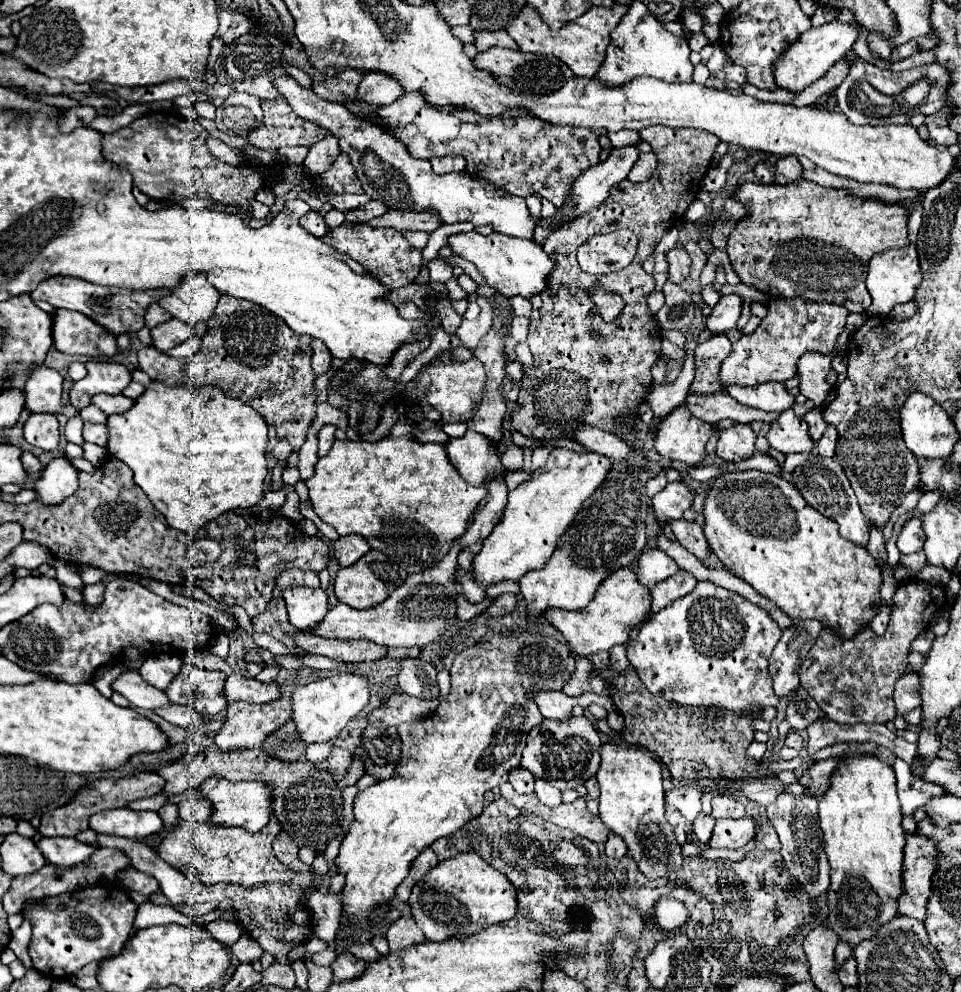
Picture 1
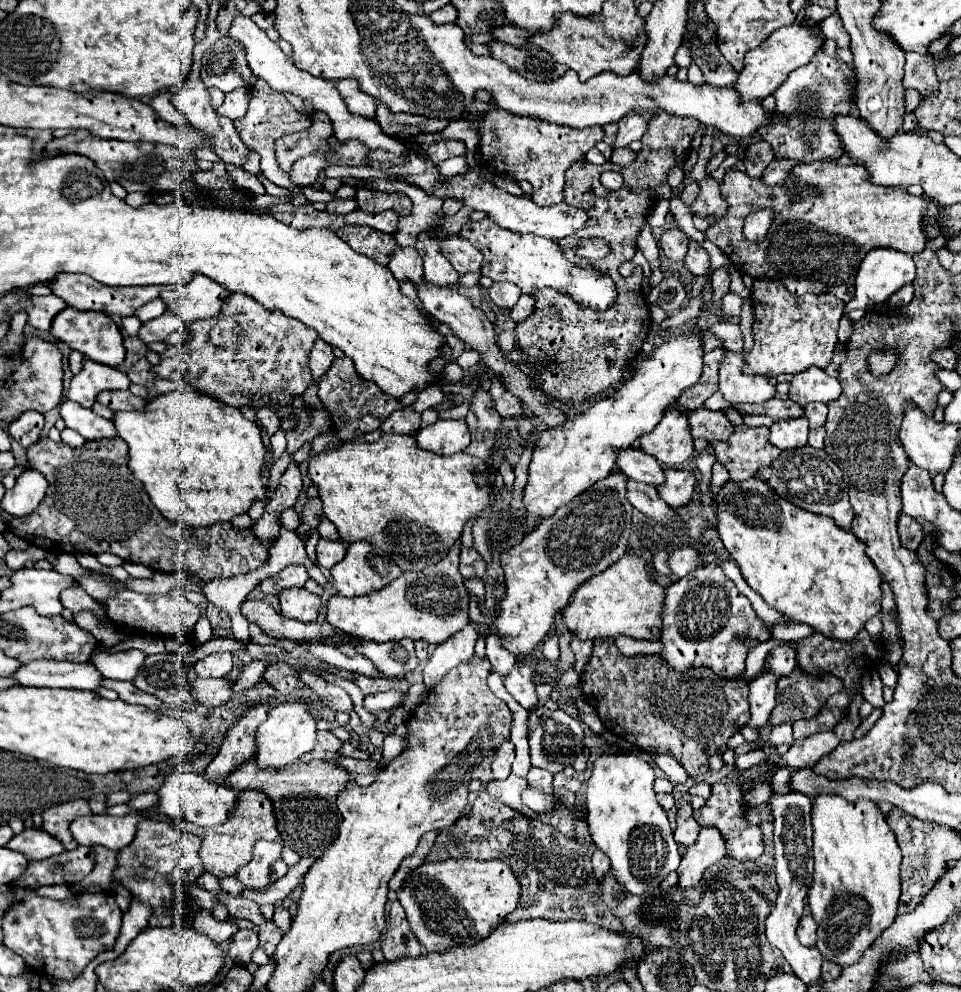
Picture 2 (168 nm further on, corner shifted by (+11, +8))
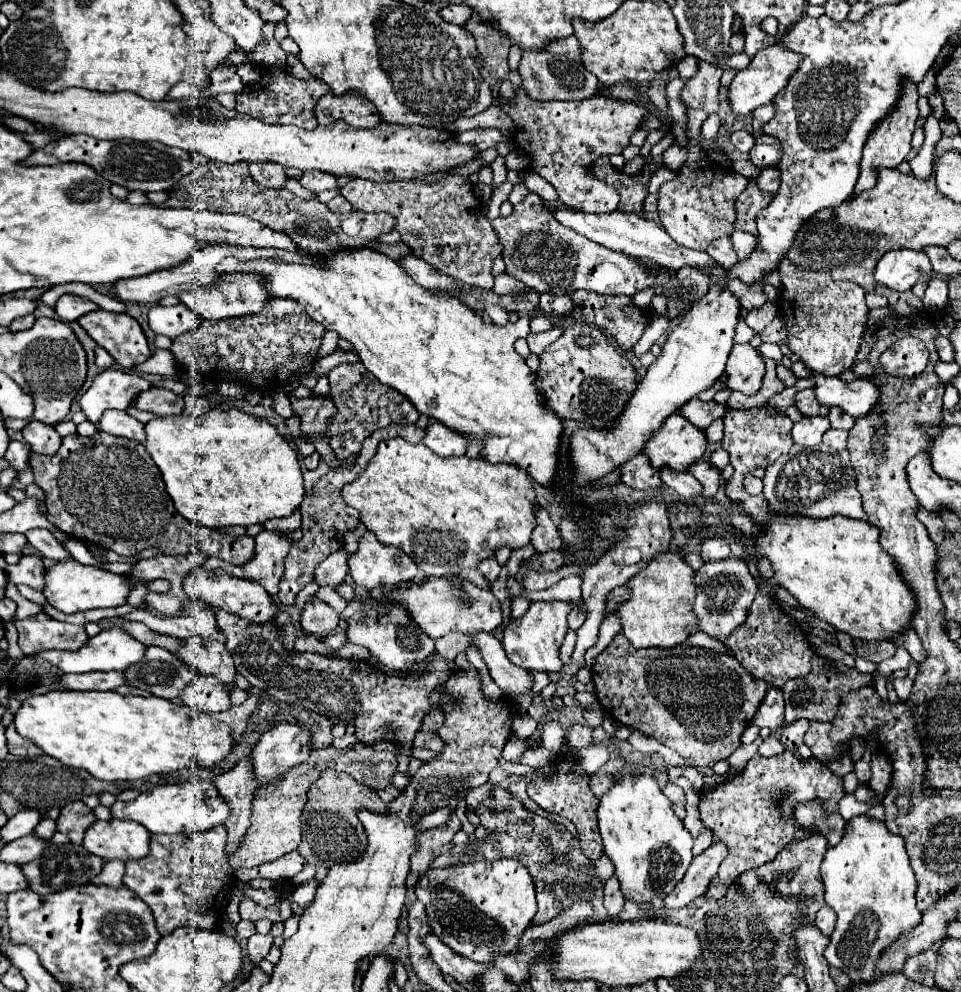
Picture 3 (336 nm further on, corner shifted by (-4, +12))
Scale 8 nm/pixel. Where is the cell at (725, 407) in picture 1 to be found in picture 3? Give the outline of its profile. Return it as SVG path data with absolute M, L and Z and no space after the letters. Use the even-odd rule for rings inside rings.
M812 388L800 390L800 392L796 394L796 406L798 406L798 410L800 410L804 416L828 416L828 412L830 412L828 406L818 404Z

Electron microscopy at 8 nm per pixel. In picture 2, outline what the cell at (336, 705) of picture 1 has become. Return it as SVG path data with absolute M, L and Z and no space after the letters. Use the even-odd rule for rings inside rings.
M287 700L271 708L267 720L257 728L257 762L259 766L279 768L291 764L301 754L311 752L317 744L317 718L313 716L311 702L307 700Z

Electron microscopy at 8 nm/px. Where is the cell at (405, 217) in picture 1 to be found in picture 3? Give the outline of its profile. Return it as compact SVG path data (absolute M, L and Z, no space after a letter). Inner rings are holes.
M206 162L196 164L194 172L184 176L176 188L180 188L180 196L168 196L164 204L156 204L162 208L196 208L196 210L212 210L226 214L246 214L276 232L284 232L290 240L302 250L314 252L332 252L344 248L360 248L376 240L380 234L390 232L394 226L394 218L386 212L370 214L370 212L350 212L350 214L334 214L318 200L300 200L286 188L280 192L272 192L268 188L260 188L248 172L248 164L220 164Z

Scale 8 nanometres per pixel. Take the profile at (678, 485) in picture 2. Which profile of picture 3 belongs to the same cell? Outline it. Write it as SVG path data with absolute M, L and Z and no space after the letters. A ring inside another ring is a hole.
M700 460L700 462L692 464L692 468L688 472L692 476L696 476L700 480L700 484L704 486L704 492L702 492L704 498L710 498L710 496L714 496L718 492L722 476L720 476L720 470L714 464L710 464L706 460Z

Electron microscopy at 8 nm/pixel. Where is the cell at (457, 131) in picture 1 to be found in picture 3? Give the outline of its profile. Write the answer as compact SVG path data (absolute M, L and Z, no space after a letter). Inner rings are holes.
M516 90L514 100L504 100L500 95L494 104L506 110L514 122L516 146L532 156L534 172L548 180L564 206L582 212L614 212L620 196L614 186L598 180L590 174L594 162L602 156L620 154L628 144L630 136L648 120L652 110L646 104L622 102L608 96L592 96L580 102L530 100L526 92Z

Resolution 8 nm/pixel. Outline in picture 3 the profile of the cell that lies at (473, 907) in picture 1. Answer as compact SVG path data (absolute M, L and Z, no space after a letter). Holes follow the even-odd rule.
M482 860L476 864L458 864L458 866L448 866L448 868L428 868L420 880L414 886L418 900L426 906L426 912L430 916L430 928L432 934L440 936L444 944L448 944L456 954L474 960L474 962L484 962L490 964L492 960L512 954L518 948L518 942L532 922L536 914L536 892L534 892L534 882L526 870L526 866L518 860Z

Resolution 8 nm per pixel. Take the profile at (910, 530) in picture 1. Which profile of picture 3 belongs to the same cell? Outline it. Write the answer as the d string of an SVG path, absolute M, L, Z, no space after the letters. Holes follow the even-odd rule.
M920 506L918 512L916 512L916 518L926 526L928 534L930 534L930 540L934 544L940 544L944 540L944 522L940 520L938 512L930 512L930 510Z

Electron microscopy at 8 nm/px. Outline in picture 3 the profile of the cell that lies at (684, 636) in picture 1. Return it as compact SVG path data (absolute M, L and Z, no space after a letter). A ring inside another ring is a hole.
M730 556L724 560L714 560L714 566L704 564L702 570L696 572L694 576L696 582L696 602L694 602L694 612L698 616L700 630L710 634L716 640L726 640L730 632L734 632L740 624L744 624L748 616L748 608L758 592L758 584L748 572L748 566L744 560Z

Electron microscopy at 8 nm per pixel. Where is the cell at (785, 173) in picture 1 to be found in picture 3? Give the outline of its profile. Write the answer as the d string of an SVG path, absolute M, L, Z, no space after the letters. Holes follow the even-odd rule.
M758 136L756 138L756 144L752 146L752 150L748 152L750 154L750 160L754 166L758 168L770 168L770 166L776 166L776 162L780 160L780 142L774 138L774 136Z

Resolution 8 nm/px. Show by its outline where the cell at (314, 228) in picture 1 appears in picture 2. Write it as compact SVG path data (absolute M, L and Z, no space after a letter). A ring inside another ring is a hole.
M255 80L255 84L251 86L251 102L247 108L247 114L241 120L235 120L235 128L243 140L243 144L247 148L253 148L255 152L259 152L261 156L261 172L269 178L274 184L285 184L291 192L293 192L293 206L305 206L309 204L309 200L303 194L303 186L297 186L291 182L289 174L283 172L275 160L275 142L285 134L295 134L295 132L303 132L311 126L311 120L303 114L299 114L285 96L277 96L277 92L273 92L269 88L269 84L265 84L263 80ZM275 170L275 172L273 172ZM285 178L285 180L283 180Z

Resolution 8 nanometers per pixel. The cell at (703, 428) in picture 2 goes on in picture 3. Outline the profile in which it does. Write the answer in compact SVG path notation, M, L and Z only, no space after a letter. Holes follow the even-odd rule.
M698 398L688 400L688 404L684 404L684 408L680 408L680 416L684 416L688 422L692 422L696 428L706 430L714 420L720 420L724 416L724 404L718 402L702 402Z

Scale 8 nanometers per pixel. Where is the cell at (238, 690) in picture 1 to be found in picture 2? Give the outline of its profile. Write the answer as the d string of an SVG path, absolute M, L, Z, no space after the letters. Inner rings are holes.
M197 678L191 692L193 692L193 698L215 708L229 700L229 694L233 692L231 688L233 688L233 680L229 678L207 678L207 680Z

